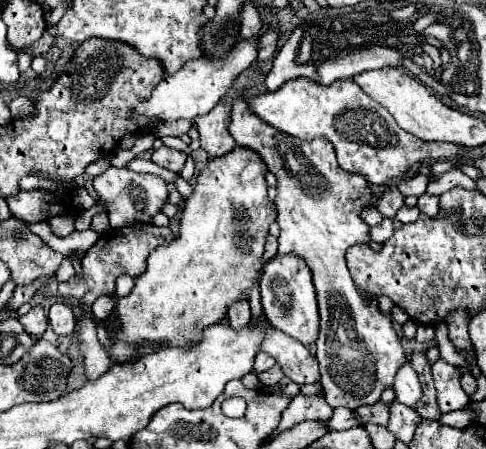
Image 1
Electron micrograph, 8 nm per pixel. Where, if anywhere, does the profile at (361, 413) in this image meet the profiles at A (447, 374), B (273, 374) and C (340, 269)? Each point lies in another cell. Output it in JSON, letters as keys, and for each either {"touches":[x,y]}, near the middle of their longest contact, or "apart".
{"A":"apart","B":"apart","C":{"touches":[366,404]}}

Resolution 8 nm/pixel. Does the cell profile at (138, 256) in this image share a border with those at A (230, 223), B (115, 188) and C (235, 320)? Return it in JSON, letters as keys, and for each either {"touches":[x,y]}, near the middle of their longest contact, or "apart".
{"A":{"touches":[149,255]},"B":{"touches":[132,224]},"C":"apart"}

